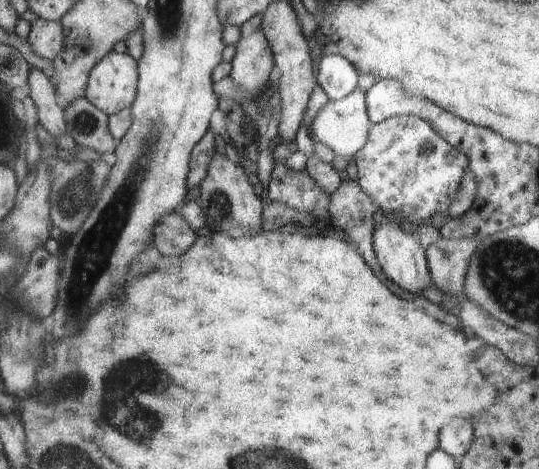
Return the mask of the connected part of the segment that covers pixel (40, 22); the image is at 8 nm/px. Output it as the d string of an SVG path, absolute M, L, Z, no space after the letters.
M38 18L32 22L28 41L37 55L54 63L66 47L66 29L61 20Z

